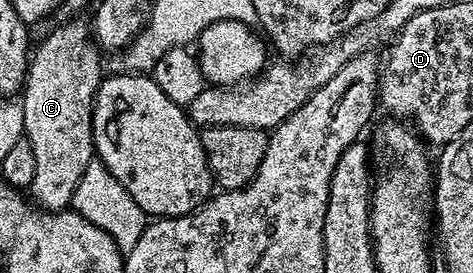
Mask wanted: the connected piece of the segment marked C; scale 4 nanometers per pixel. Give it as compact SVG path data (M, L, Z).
M71 19L57 27L59 29L52 30L39 45L37 42L30 63L26 66L26 84L20 90L20 104L24 115L22 131L25 144L30 144L28 154L34 164L34 176L29 179L28 193L46 211L62 211L73 202L80 175L84 175L90 162L95 160L92 127L94 97L104 80L103 54L92 36L91 26L87 22L85 25L82 19Z

